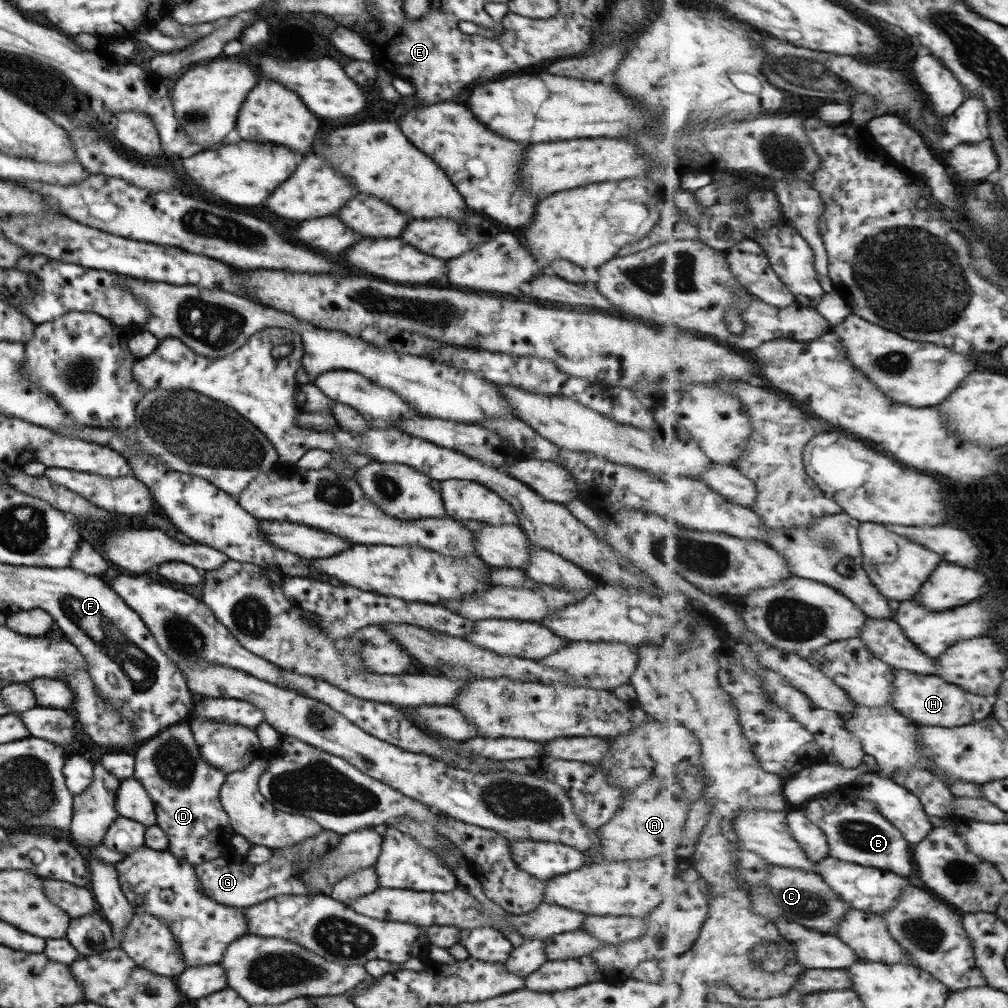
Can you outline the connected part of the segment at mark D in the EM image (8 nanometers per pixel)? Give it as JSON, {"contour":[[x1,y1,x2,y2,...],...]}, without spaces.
{"contour":[[187,721,169,725,145,740,133,751,133,758,131,778,141,783,153,802,155,825,167,835,167,850,177,860,193,866,224,854,224,839,233,834,218,800,226,775,201,758]]}

